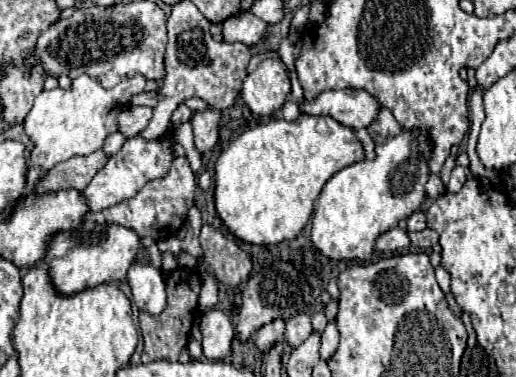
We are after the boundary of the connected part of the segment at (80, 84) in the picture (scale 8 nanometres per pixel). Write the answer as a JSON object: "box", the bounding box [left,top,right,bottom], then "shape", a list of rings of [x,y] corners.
{"box":[24,74,146,170],"shape":[[[82,74],[72,80],[72,86],[68,90],[60,86],[54,90],[42,90],[24,120],[24,130],[34,142],[30,162],[48,170],[72,156],[86,156],[102,148],[106,136],[118,130],[118,114],[130,106],[130,98],[134,94],[144,92],[146,82],[146,76],[136,74],[108,90],[102,88],[100,82],[92,76]]]}

